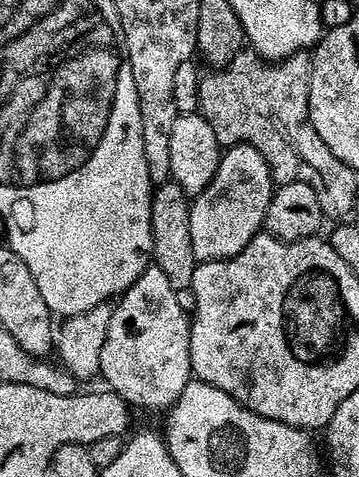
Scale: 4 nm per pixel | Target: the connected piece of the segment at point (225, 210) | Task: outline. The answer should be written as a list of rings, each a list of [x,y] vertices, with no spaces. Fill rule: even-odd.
[[[233,144],[223,149],[210,186],[206,186],[206,190],[191,201],[192,219],[196,222],[212,220],[212,228],[216,232],[259,233],[264,228],[264,215],[273,191],[272,171],[268,168],[266,158],[262,158],[254,146]]]

